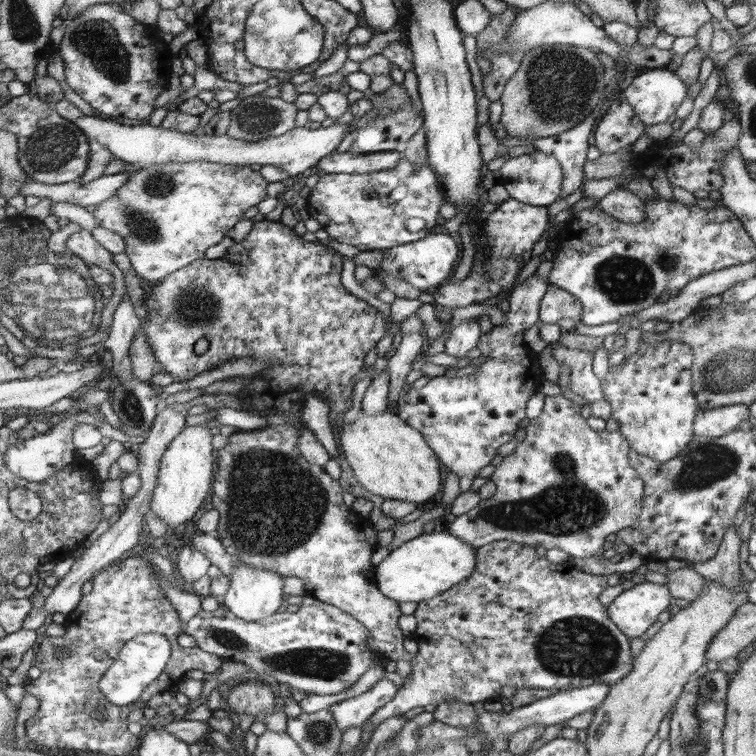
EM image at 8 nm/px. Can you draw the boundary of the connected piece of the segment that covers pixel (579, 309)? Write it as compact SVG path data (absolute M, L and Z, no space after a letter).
M550 284L547 294L543 296L539 310L539 320L542 323L559 324L562 333L574 332L575 324L583 318L583 306L571 292Z

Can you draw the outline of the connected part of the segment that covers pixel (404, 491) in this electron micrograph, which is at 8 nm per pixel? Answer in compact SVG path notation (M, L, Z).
M389 410L376 416L360 412L354 423L343 424L338 440L341 457L351 466L358 482L382 499L420 504L434 498L442 488L440 462L426 437Z

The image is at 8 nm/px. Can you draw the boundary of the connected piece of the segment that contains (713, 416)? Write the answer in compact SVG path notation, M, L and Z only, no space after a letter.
M735 404L712 410L698 410L696 413L696 436L718 438L739 430L740 422L749 420L751 414L748 405Z

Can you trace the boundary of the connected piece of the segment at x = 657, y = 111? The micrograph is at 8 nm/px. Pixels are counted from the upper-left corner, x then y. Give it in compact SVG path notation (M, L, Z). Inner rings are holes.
M667 68L641 69L622 95L643 124L666 122L687 98L687 86Z

